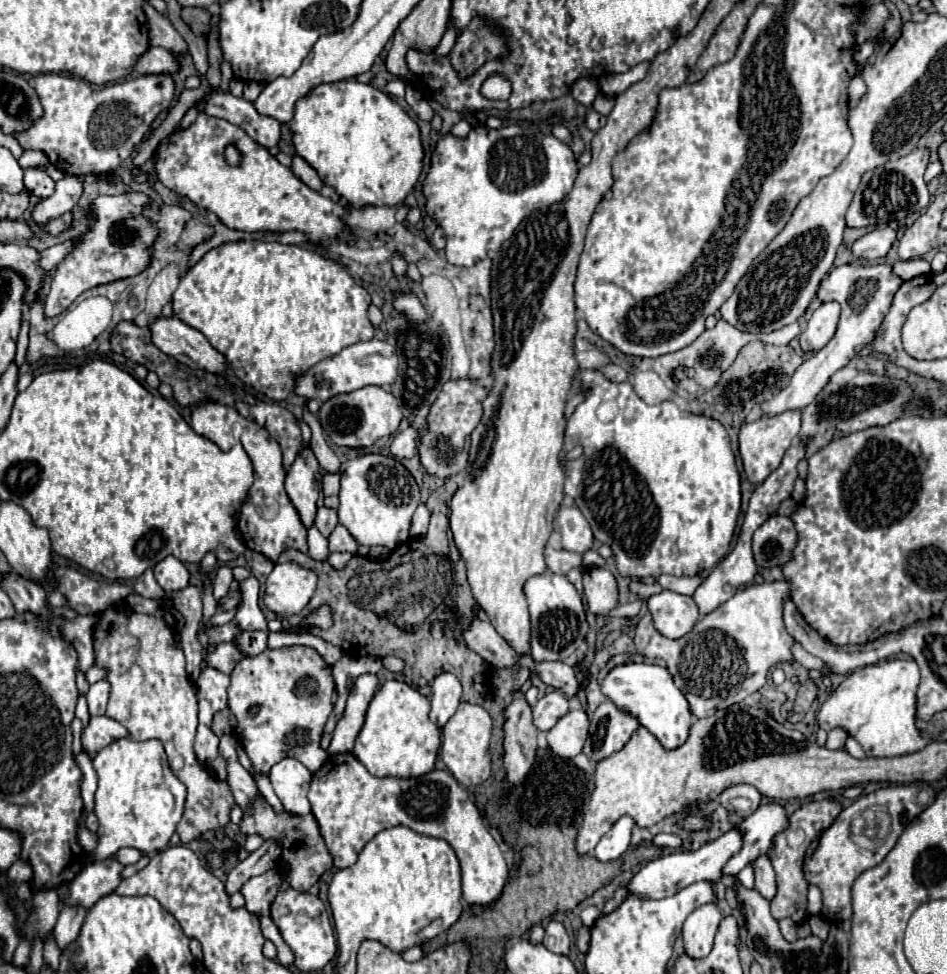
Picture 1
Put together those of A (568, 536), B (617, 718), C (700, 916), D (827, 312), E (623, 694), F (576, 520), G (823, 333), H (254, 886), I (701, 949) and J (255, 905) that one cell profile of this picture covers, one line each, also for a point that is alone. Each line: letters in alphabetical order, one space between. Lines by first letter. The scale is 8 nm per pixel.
A F
B
C I
D G
E
H J

